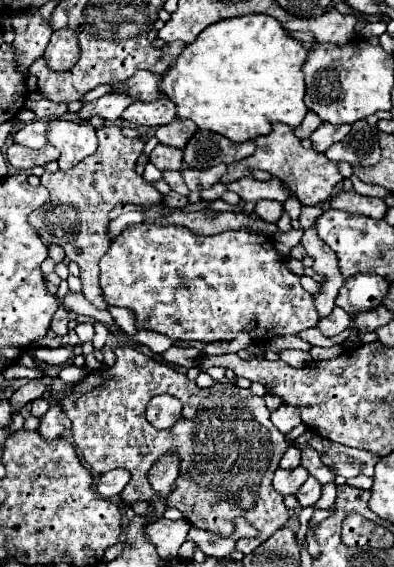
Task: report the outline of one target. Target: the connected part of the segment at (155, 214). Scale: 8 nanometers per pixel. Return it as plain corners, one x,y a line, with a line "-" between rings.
105,125
97,129
99,147
91,157
85,157
81,163
77,163
73,169
67,171
55,171
55,173
43,173
41,185
45,185
51,191
51,201
39,207
29,215
29,225
37,231
41,241
45,245
59,245
63,247
67,259
79,265
83,273
83,295
89,303
93,303
99,309
107,309
101,289
99,289
99,259
111,245
109,237
109,213
121,205
121,203
133,203
143,209
145,223
161,223
161,225
181,225
187,227
191,233
197,235
217,235
227,229
249,229
253,233
261,233
265,237
277,235
277,225
267,223
263,219
257,219
247,213
219,213
211,209
201,211
183,211
179,207
167,207
163,203
163,195
153,187
153,183
147,183
137,171
135,163
139,155
143,153
143,141
141,139
129,139
123,137
121,129
117,125

